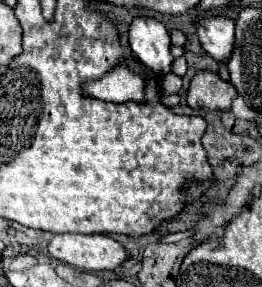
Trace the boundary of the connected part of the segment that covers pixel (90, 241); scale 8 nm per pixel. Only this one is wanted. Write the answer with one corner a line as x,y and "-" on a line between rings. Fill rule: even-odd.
61,233
51,239
49,253
55,259
85,271
115,269
127,259
123,245
107,235

